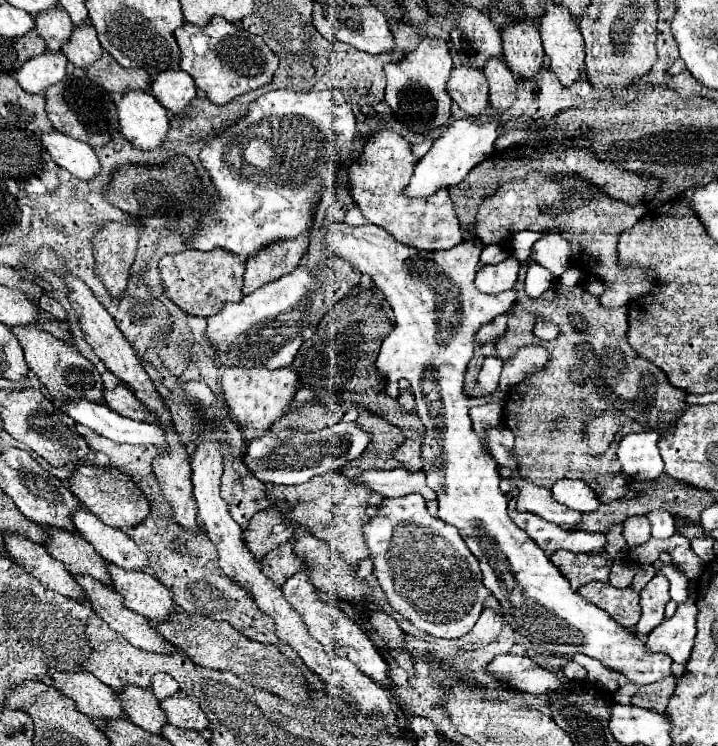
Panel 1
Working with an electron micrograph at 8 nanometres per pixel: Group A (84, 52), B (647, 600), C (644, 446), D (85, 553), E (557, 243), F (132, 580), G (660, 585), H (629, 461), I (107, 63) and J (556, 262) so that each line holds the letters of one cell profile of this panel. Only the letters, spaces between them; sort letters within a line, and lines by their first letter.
A
B G
C H
D
E J
F
I

